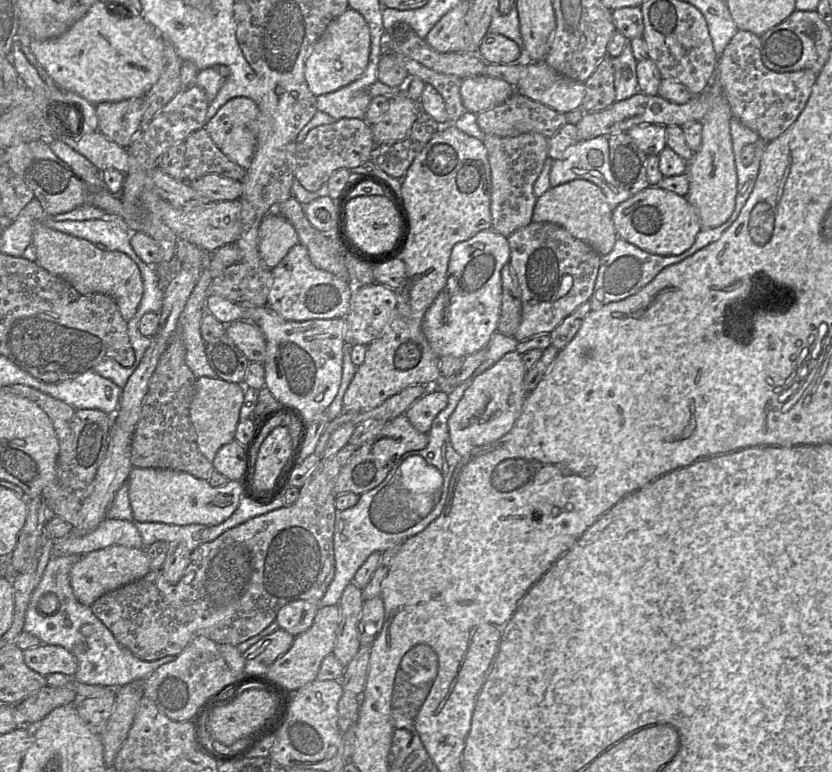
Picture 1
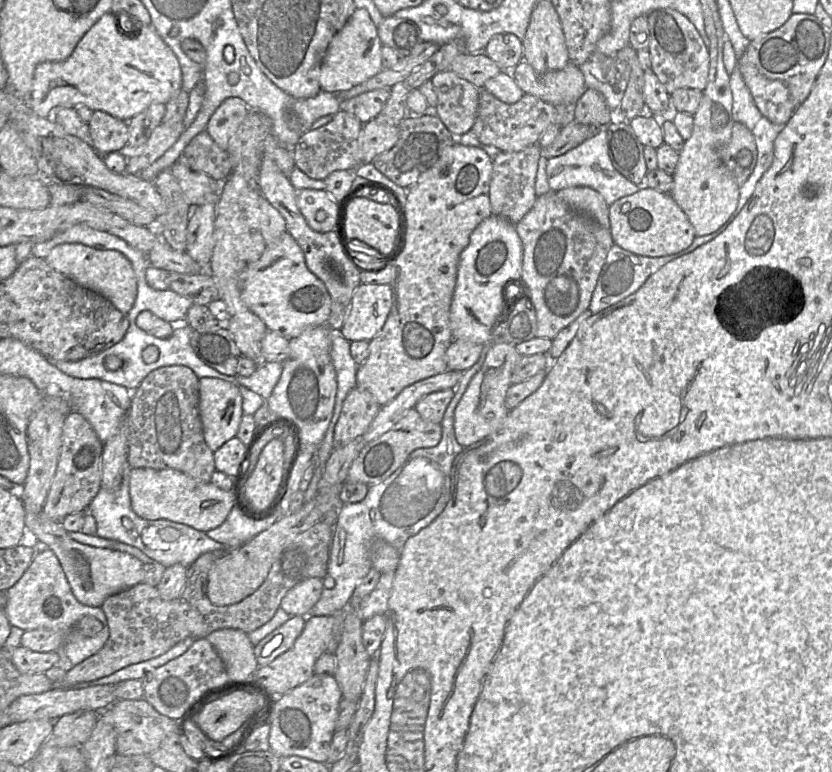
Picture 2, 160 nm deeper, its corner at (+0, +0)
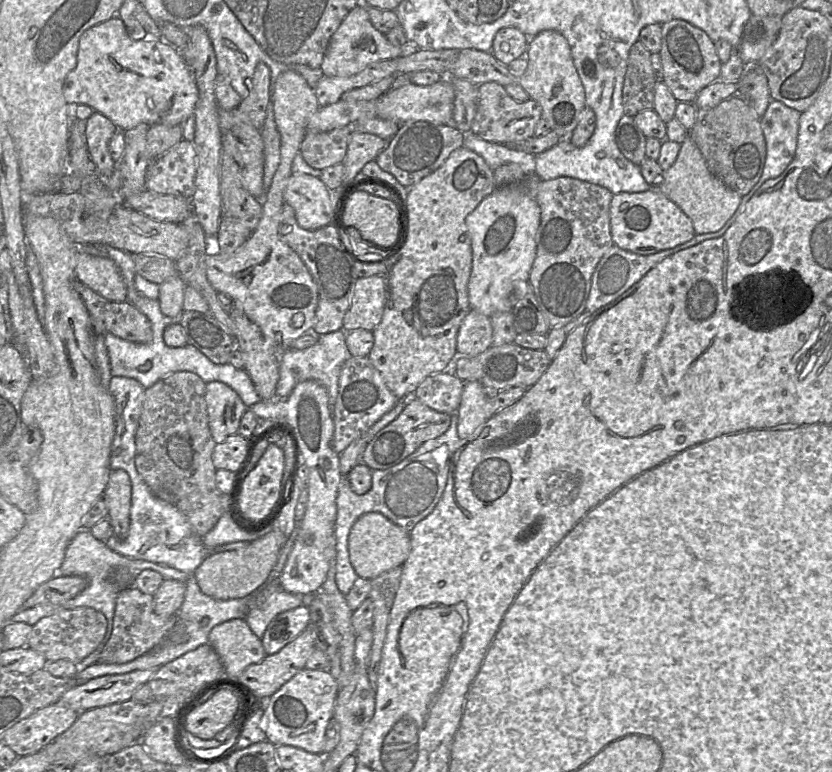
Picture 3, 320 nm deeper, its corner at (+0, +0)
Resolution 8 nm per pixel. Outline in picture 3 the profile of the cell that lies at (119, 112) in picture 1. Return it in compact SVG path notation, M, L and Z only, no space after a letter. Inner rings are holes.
M96 111L85 121L88 152L103 178L110 177L117 169L109 152L109 142L118 131L110 119Z

